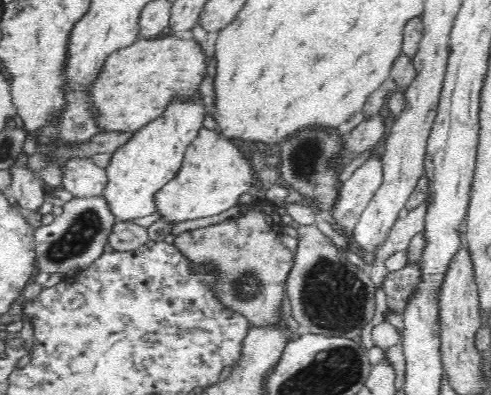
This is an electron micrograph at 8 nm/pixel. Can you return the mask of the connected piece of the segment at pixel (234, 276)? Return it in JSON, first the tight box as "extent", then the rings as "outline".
{"extent":[173,199,293,328],"outline":[[[258,199],[249,206],[242,207],[238,217],[226,219],[222,223],[214,223],[208,227],[188,229],[175,235],[173,246],[185,257],[189,271],[197,276],[199,272],[209,272],[213,276],[211,285],[214,298],[224,305],[230,312],[236,313],[248,324],[250,328],[274,328],[282,326],[282,304],[284,297],[284,278],[289,272],[293,262],[293,254],[281,244],[280,224],[282,219],[277,213],[280,205],[270,200]]]}

